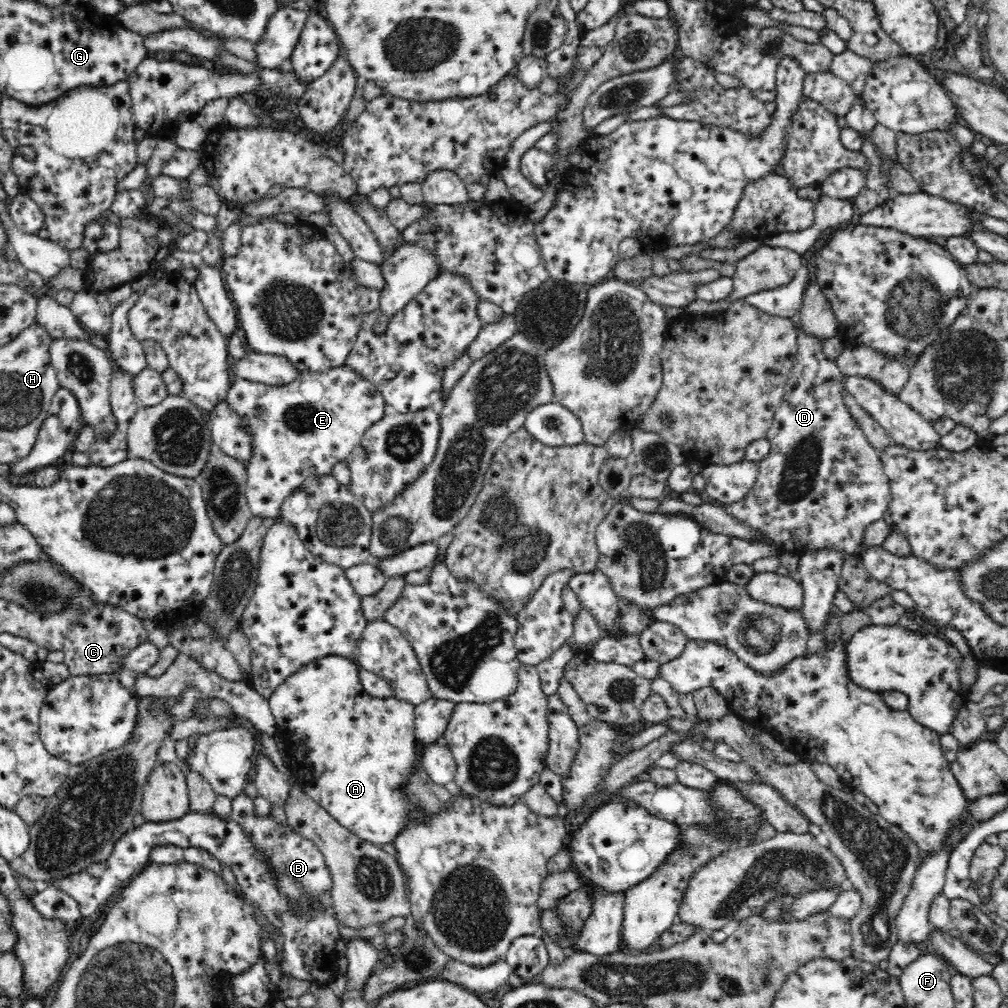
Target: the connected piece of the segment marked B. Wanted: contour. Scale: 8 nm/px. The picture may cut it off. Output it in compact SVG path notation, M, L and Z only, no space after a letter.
M244 789L242 792L238 792L238 796L230 798L230 802L231 819L239 822L240 826L243 826L243 829L252 835L256 849L260 847L260 851L264 851L267 861L271 862L277 872L277 885L285 896L298 902L300 896L304 896L304 894L317 898L321 892L331 890L330 871L326 867L323 855L312 842L294 832L290 827L286 828L286 832L284 832L282 826L275 822L271 815L256 817L254 799L250 798Z

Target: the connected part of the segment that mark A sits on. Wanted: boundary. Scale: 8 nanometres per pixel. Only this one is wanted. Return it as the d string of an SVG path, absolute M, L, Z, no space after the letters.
M330 655L316 659L288 677L267 702L278 734L286 742L288 768L296 778L296 784L361 840L374 845L388 844L406 824L410 824L410 816L422 818L400 789L419 766L415 706L394 696L385 699L370 696L364 690L359 671L359 665L349 658Z

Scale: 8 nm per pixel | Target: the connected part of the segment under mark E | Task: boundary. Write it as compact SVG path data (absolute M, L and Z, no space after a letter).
M344 365L334 370L320 372L320 374L299 374L292 382L284 386L272 386L250 381L233 381L228 392L226 392L224 401L226 401L228 407L234 411L234 415L242 419L244 429L248 431L248 435L250 435L250 439L252 439L252 442L250 442L250 445L252 445L252 456L248 458L248 462L246 463L248 472L246 489L247 502L250 506L250 511L252 511L254 515L264 518L266 521L279 516L286 497L290 496L295 490L298 490L304 481L312 477L330 475L335 464L346 461L352 450L360 444L368 426L376 424L376 422L382 418L385 405L384 400L382 400L382 395L380 395L380 391L376 389L376 386L368 381L364 381L362 375L358 375L356 372L349 370L349 368L345 368Z

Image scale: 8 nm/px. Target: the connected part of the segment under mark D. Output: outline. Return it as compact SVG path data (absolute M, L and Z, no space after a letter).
M796 319L795 322L795 362L784 386L782 402L777 406L765 436L770 443L770 452L757 462L756 482L742 500L728 504L713 500L711 504L764 535L764 540L773 542L782 552L800 557L808 551L834 549L859 556L864 548L865 530L882 519L890 506L891 488L883 469L882 452L868 442L845 405L842 398L845 377L835 362L822 353L824 340L804 332Z

